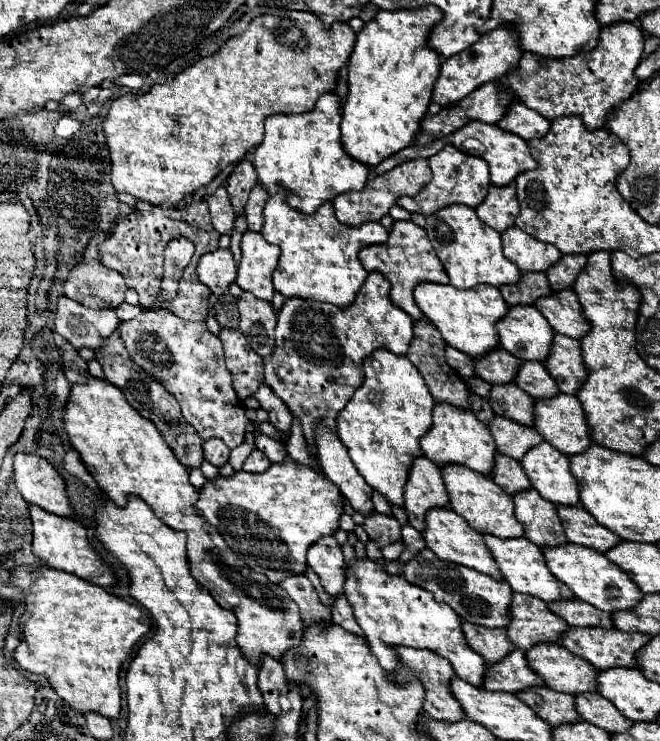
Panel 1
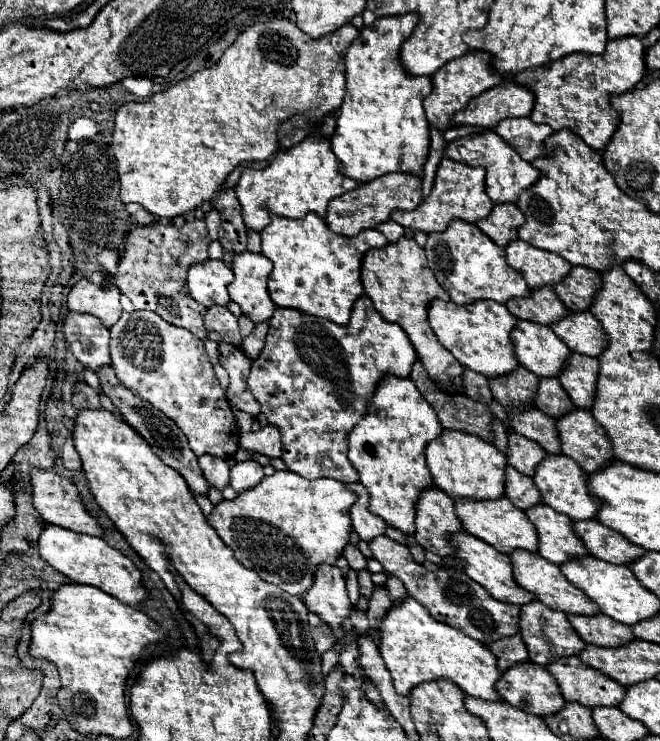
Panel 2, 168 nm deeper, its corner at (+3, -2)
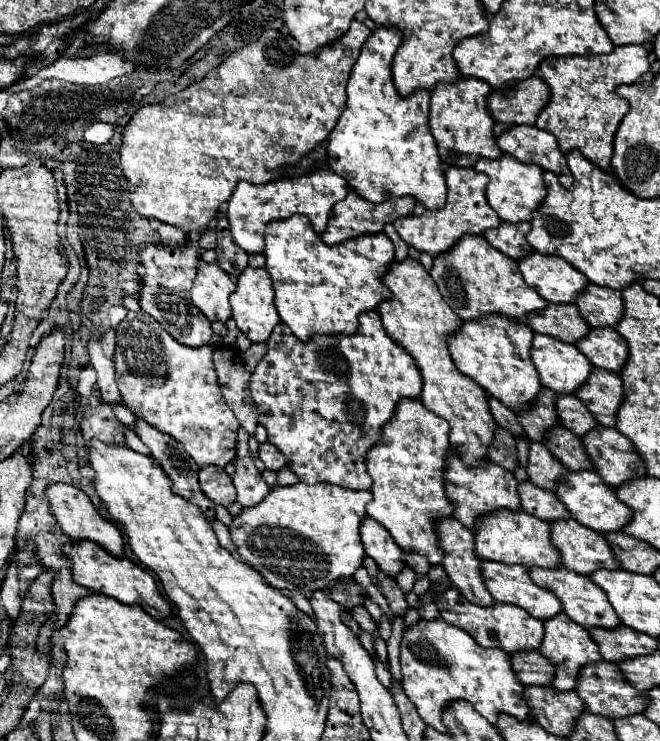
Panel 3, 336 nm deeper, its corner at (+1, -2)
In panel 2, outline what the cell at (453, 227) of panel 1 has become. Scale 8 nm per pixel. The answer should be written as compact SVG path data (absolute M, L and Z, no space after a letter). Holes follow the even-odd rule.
M456 220L446 232L428 234L426 242L428 268L434 272L440 286L450 294L450 300L458 306L466 306L478 300L494 300L506 304L510 298L524 298L530 294L522 274L506 264L504 248L496 246L478 226L464 220Z

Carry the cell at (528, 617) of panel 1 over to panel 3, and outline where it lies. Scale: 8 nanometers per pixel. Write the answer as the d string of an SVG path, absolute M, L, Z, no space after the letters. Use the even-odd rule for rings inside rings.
M564 612L544 620L544 640L540 644L540 654L544 658L548 658L552 662L552 666L556 668L556 676L554 676L554 682L552 682L556 690L574 690L576 678L578 678L578 670L584 664L602 660L600 652L598 652L598 646L590 638L588 630L578 626L576 622L572 622Z

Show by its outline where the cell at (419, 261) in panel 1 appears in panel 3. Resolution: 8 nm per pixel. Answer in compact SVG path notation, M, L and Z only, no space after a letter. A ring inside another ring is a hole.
M414 258L392 262L388 272L382 276L382 282L392 296L382 300L376 310L380 312L388 336L402 348L406 348L406 352L416 360L416 366L424 380L420 398L422 404L450 424L450 444L458 448L462 460L468 462L468 466L478 464L486 458L486 446L490 446L496 422L488 408L486 390L472 378L462 374L450 358L446 336L448 332L456 330L462 320L444 302L428 270Z

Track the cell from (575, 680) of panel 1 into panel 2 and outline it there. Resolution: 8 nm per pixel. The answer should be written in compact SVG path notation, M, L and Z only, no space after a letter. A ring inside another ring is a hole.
M578 656L558 658L548 666L548 670L560 684L566 702L578 702L586 708L598 708L620 706L620 702L624 700L626 688L622 684L604 676L600 670L586 666Z

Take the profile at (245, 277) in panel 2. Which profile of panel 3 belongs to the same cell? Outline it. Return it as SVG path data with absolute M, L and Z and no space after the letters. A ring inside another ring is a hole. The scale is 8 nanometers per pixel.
M246 266L238 274L238 284L236 290L230 294L230 304L232 304L232 318L236 320L238 328L246 332L246 336L252 342L266 342L272 328L280 322L280 316L274 306L274 290L272 290L272 280L266 268L250 268Z

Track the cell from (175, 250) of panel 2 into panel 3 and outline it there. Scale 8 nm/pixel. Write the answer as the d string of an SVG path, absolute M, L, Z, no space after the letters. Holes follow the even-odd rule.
M186 240L182 244L146 244L142 250L142 282L138 292L138 304L144 312L156 318L162 328L168 330L178 342L186 346L204 346L212 338L210 320L190 302L190 286L196 276L196 266L200 260L198 242Z

